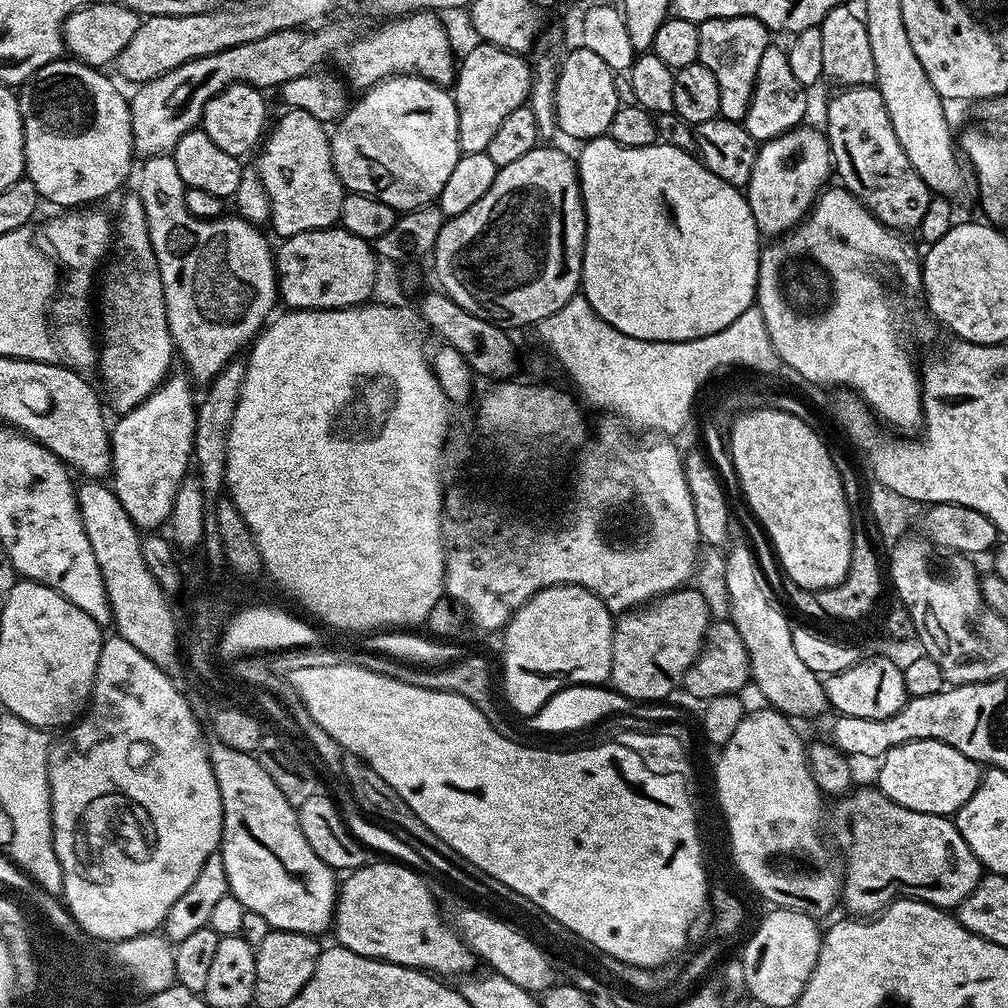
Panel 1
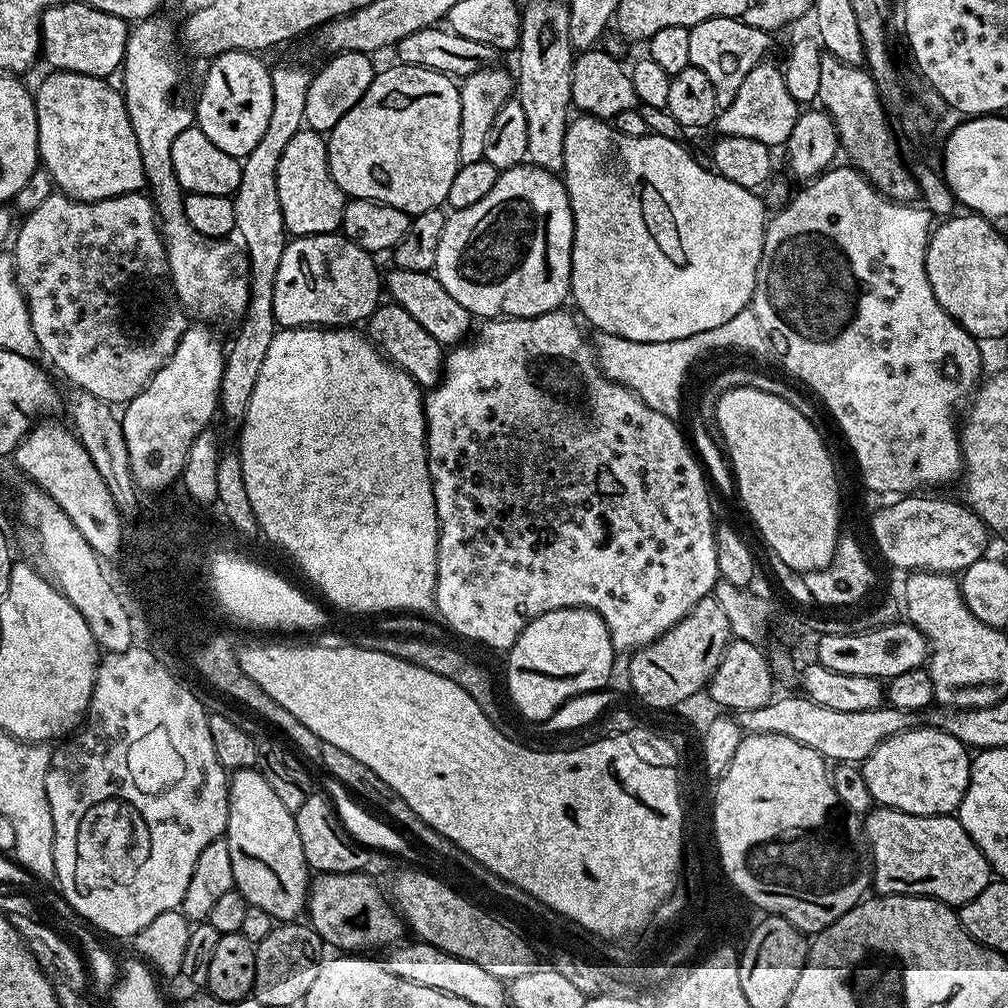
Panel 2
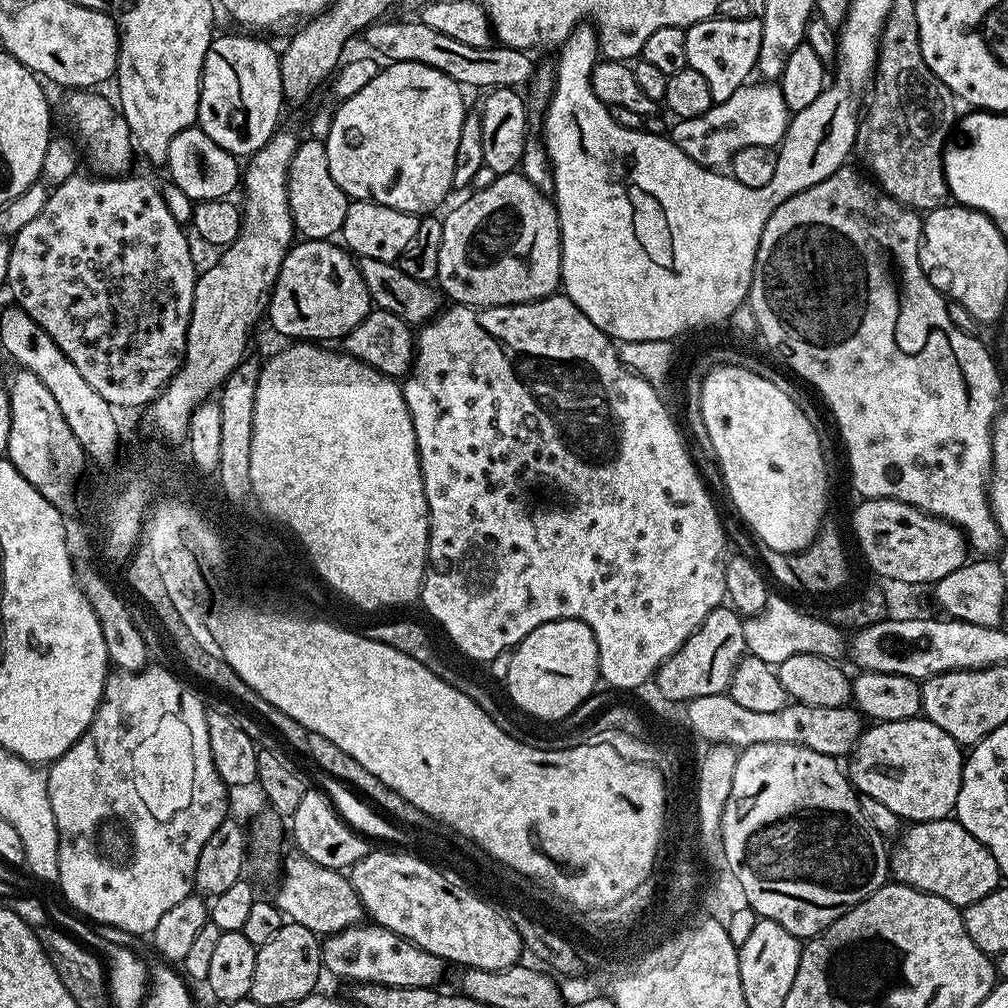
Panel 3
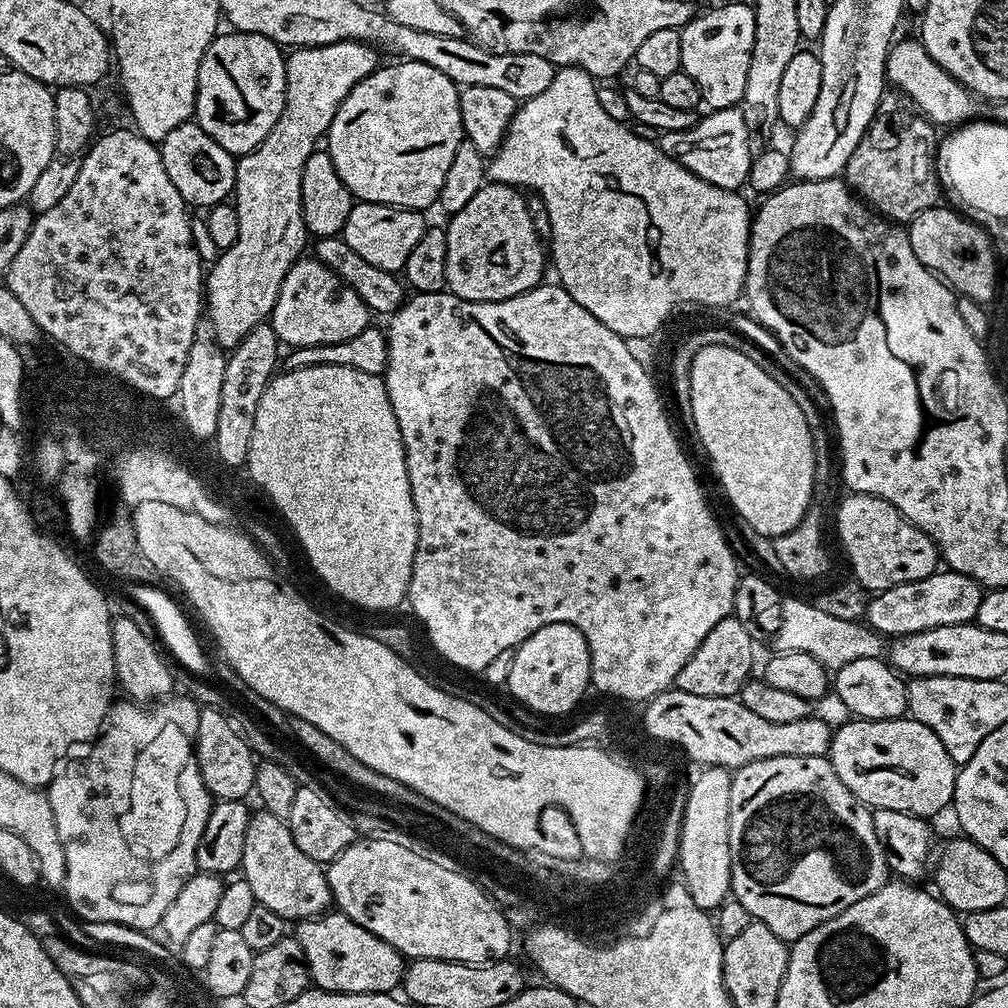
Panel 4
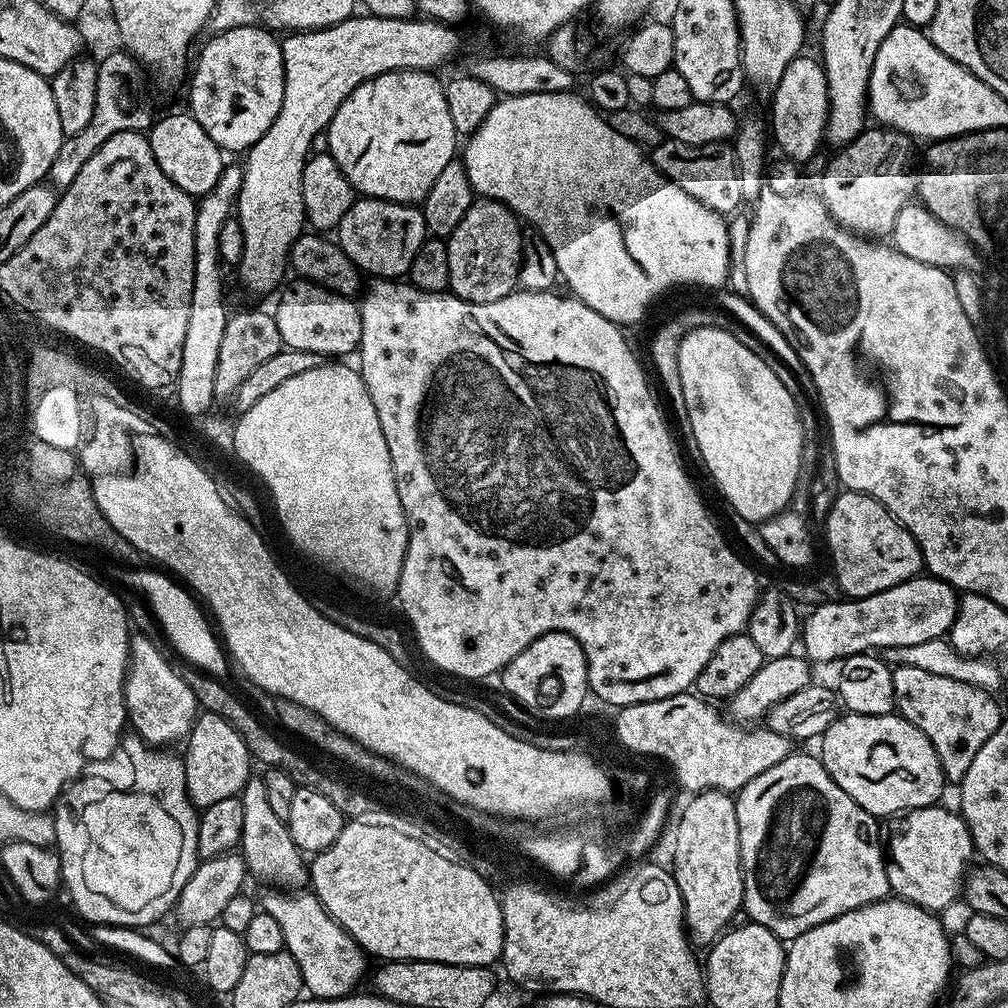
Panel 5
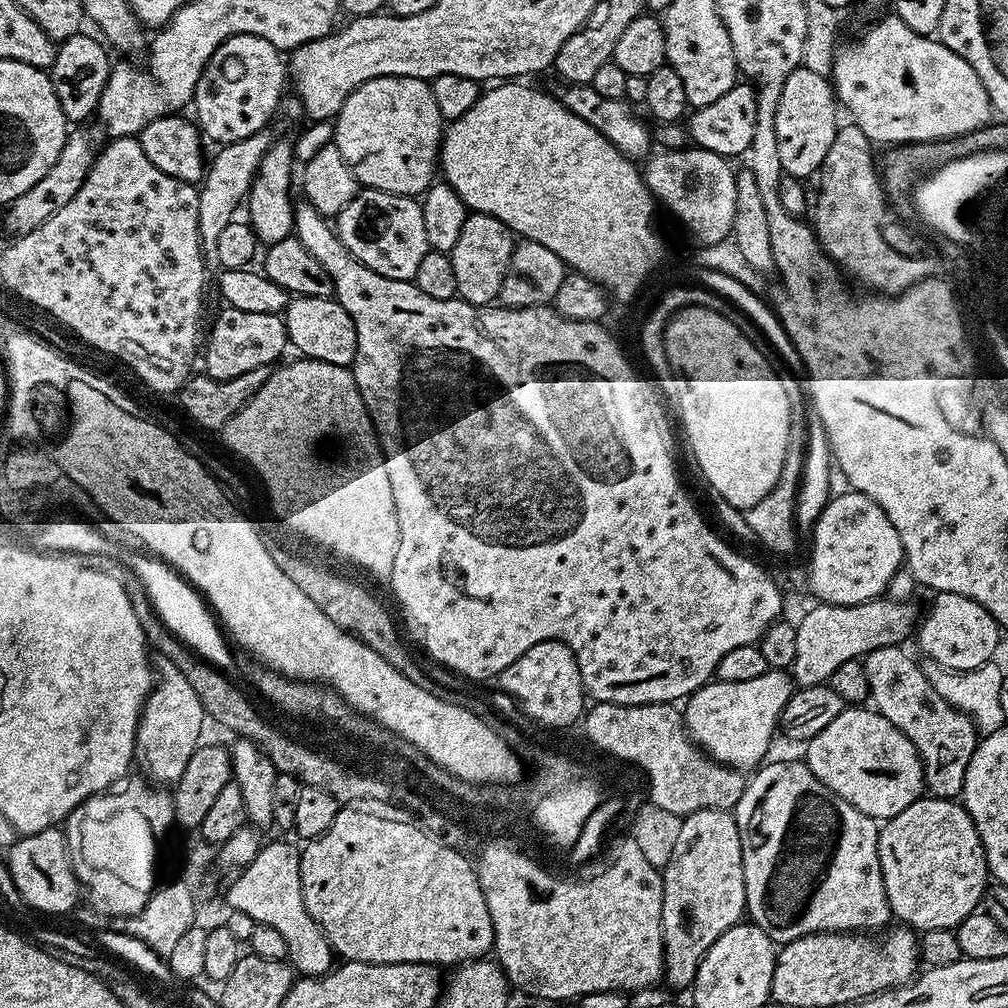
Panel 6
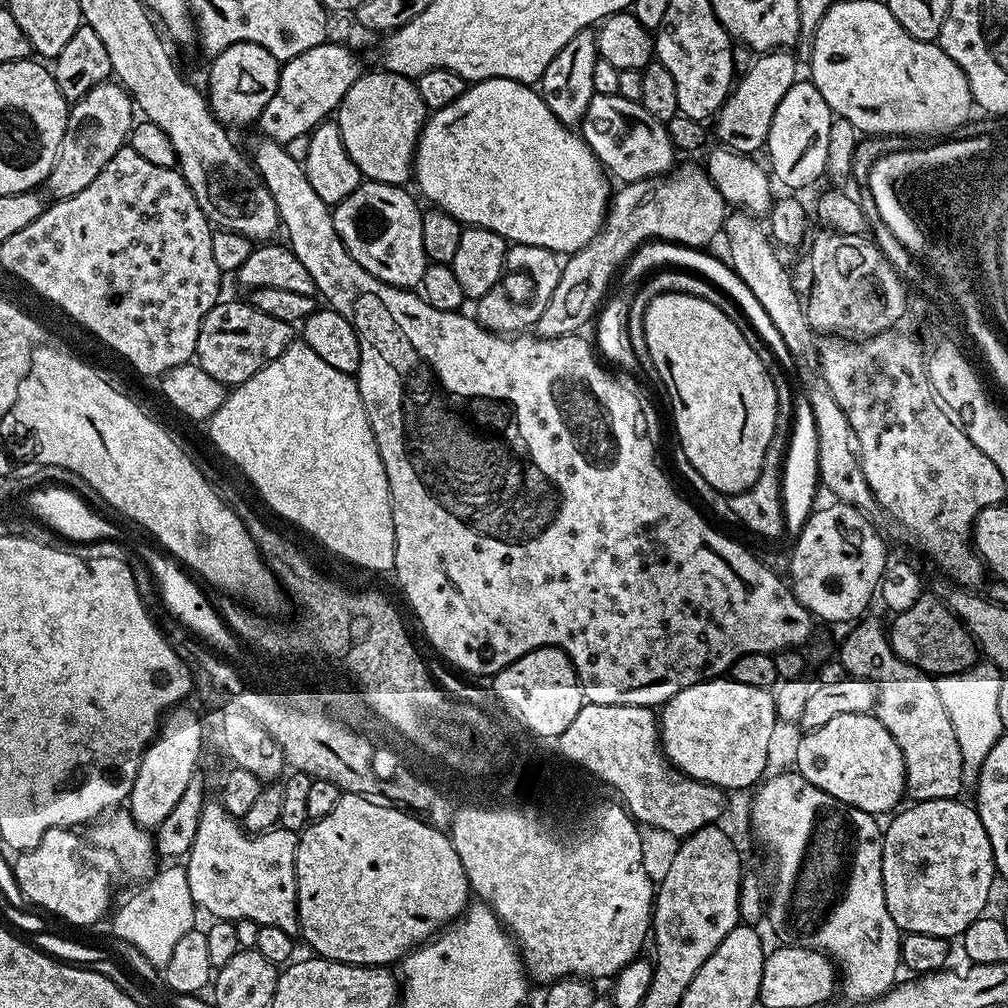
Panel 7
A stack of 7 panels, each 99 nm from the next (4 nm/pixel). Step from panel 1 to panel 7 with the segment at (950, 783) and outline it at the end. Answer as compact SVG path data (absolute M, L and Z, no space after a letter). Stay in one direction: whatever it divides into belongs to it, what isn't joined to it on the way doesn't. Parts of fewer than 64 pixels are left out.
M841 714L826 726L803 735L796 744L794 768L806 782L814 782L818 790L826 790L838 802L873 814L891 813L901 803L899 800L905 799L906 762L902 750L898 750L894 734L874 714Z

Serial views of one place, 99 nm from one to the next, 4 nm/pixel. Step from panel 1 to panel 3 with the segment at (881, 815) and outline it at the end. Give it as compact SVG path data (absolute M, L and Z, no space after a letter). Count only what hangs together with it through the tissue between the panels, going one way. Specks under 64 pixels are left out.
M955 818L909 823L896 842L896 849L893 847L890 852L890 876L895 883L946 898L946 902L961 910L1001 887L1002 877L994 854L990 854L990 850L986 850L986 846L982 846L982 842L971 836Z

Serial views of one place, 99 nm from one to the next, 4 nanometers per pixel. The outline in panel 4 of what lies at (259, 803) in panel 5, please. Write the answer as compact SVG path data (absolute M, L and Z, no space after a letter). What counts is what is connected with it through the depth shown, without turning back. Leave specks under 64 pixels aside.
M256 810L249 815L246 850L242 850L239 871L242 879L250 882L256 903L274 910L286 922L311 920L329 911L333 903L327 871L298 850L287 823L269 812Z

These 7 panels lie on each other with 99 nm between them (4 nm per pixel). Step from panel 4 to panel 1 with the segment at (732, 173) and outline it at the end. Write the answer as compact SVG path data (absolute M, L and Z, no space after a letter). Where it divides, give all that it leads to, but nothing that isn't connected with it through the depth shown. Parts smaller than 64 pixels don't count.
M769 46L758 62L758 74L750 98L750 108L746 110L743 126L758 142L773 140L791 128L799 128L805 123L804 115L808 112L808 96L805 85L794 78L790 70L788 53L783 47Z

